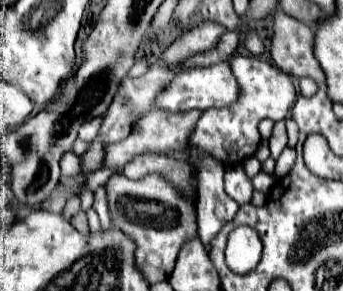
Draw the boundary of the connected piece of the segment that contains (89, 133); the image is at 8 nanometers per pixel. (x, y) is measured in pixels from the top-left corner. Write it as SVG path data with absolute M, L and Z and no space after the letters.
M96 117L94 121L86 121L86 125L82 125L82 129L80 129L80 139L82 141L94 141L94 137L98 135L98 129L100 129L100 123L102 123L102 117Z

